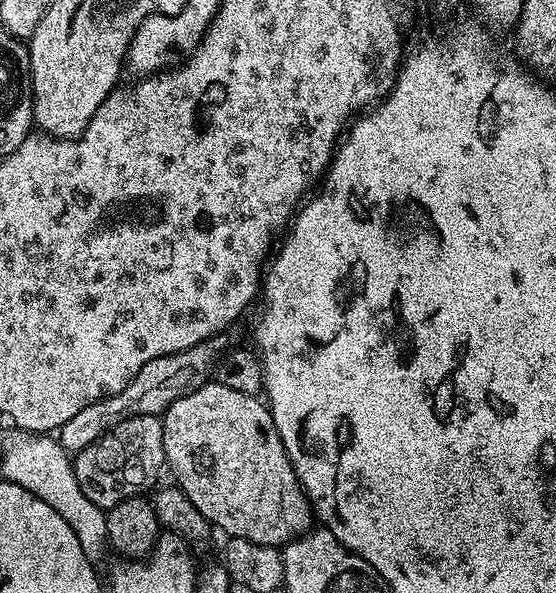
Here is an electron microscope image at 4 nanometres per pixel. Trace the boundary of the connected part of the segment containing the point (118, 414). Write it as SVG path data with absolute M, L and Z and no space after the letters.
M221 334L213 335L210 339L192 345L180 353L148 361L142 366L140 373L136 373L136 377L132 377L132 381L128 381L128 385L120 389L120 393L112 393L95 403L84 405L84 409L80 409L76 417L68 417L68 421L64 421L64 425L56 432L58 444L68 453L77 453L95 443L104 433L108 433L108 429L120 425L120 421L128 421L128 417L161 416L170 408L172 401L180 401L180 397L211 382L214 368L228 347L223 339Z

